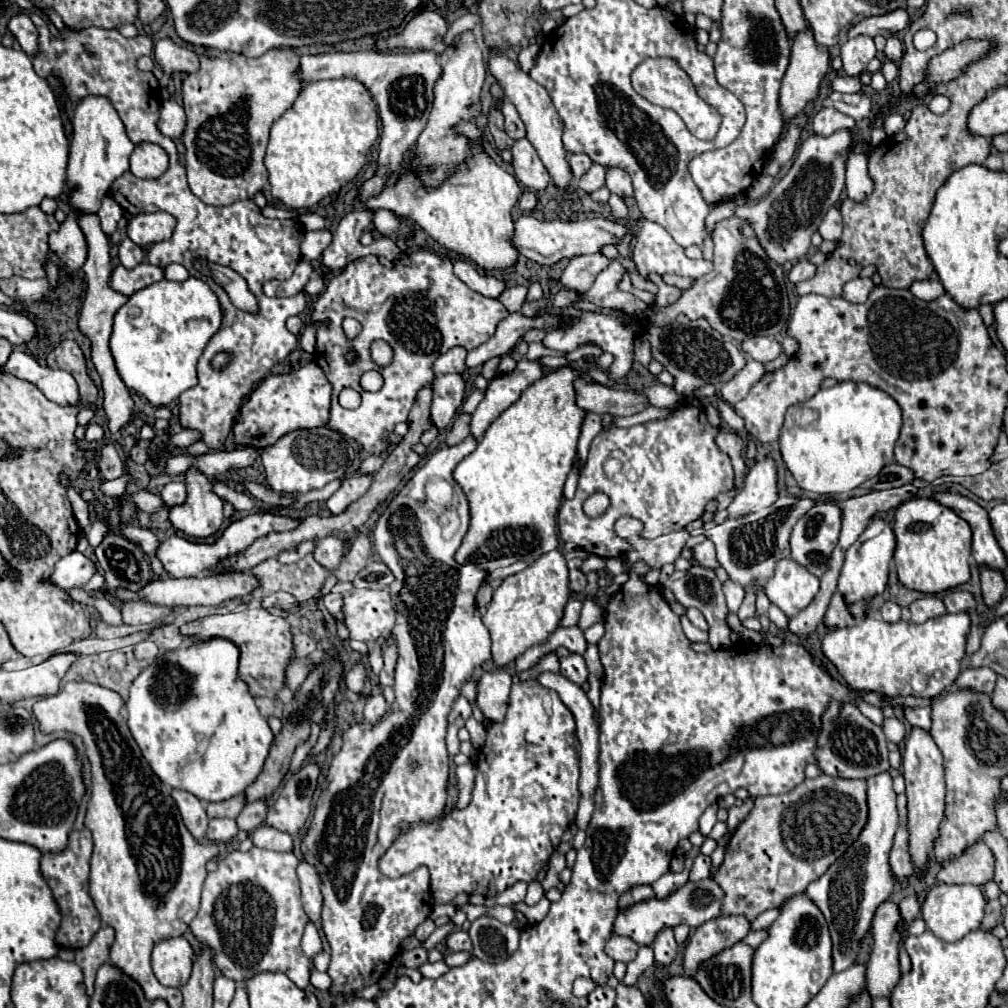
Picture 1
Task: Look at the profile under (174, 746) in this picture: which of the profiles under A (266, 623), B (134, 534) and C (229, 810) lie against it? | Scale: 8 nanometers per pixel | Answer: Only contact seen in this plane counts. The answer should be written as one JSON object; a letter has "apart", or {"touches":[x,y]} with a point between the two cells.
{"A":{"touches":[237,659]},"B":"apart","C":{"touches":[225,799]}}

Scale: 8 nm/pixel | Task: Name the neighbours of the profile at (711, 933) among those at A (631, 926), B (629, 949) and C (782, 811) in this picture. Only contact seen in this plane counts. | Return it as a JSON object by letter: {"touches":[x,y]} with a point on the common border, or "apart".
{"A":{"touches":[705,921]},"B":"apart","C":{"touches":[737,914]}}

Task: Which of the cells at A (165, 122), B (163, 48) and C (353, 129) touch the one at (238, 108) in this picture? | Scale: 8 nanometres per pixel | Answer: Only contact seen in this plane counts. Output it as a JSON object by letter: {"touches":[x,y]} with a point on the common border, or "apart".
{"A":{"touches":[185,118]},"B":{"touches":[199,64]},"C":{"touches":[269,133]}}

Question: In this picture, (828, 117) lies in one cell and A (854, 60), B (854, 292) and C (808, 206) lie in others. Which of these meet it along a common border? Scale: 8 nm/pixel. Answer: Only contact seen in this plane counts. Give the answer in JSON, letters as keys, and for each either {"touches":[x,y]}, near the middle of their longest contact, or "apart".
{"A":"apart","B":"apart","C":{"touches":[832,132]}}

